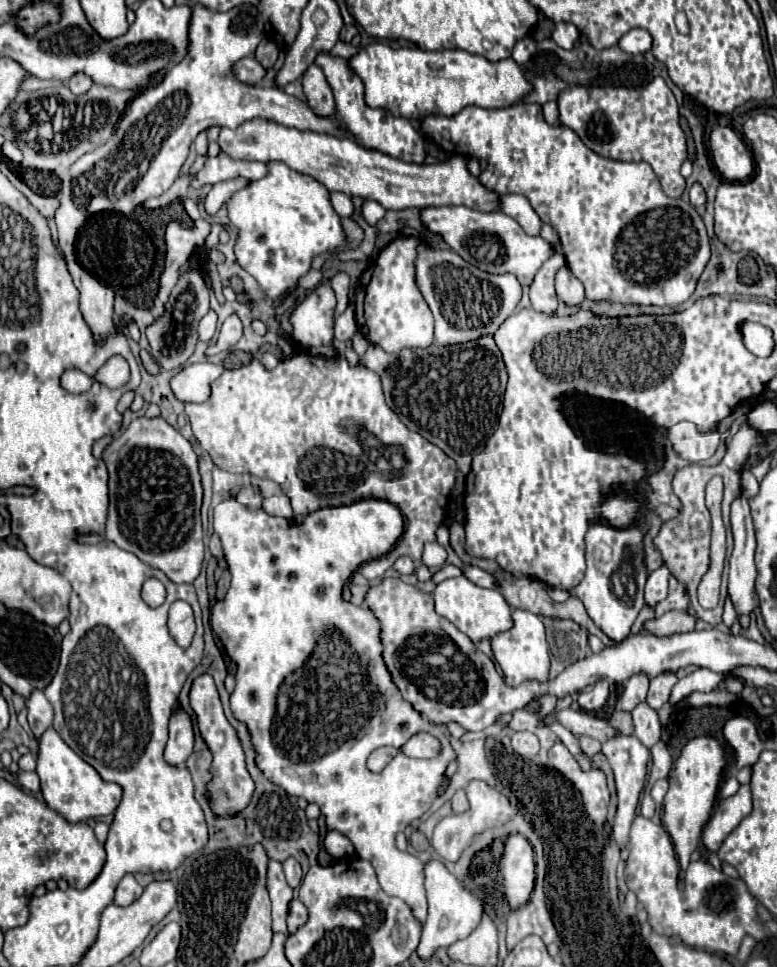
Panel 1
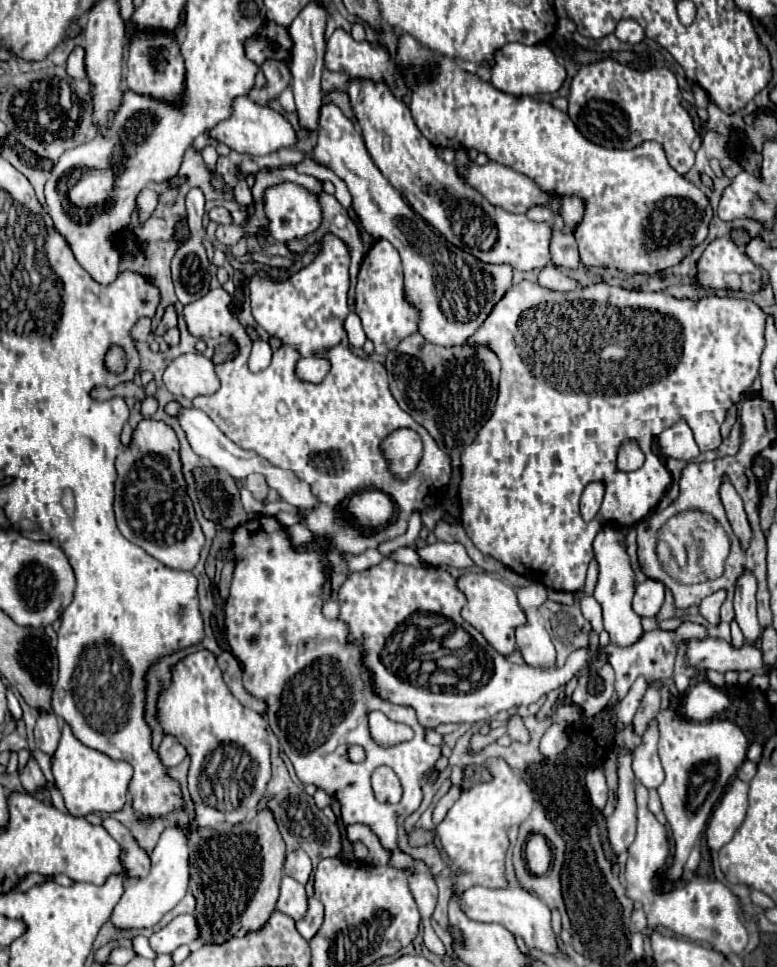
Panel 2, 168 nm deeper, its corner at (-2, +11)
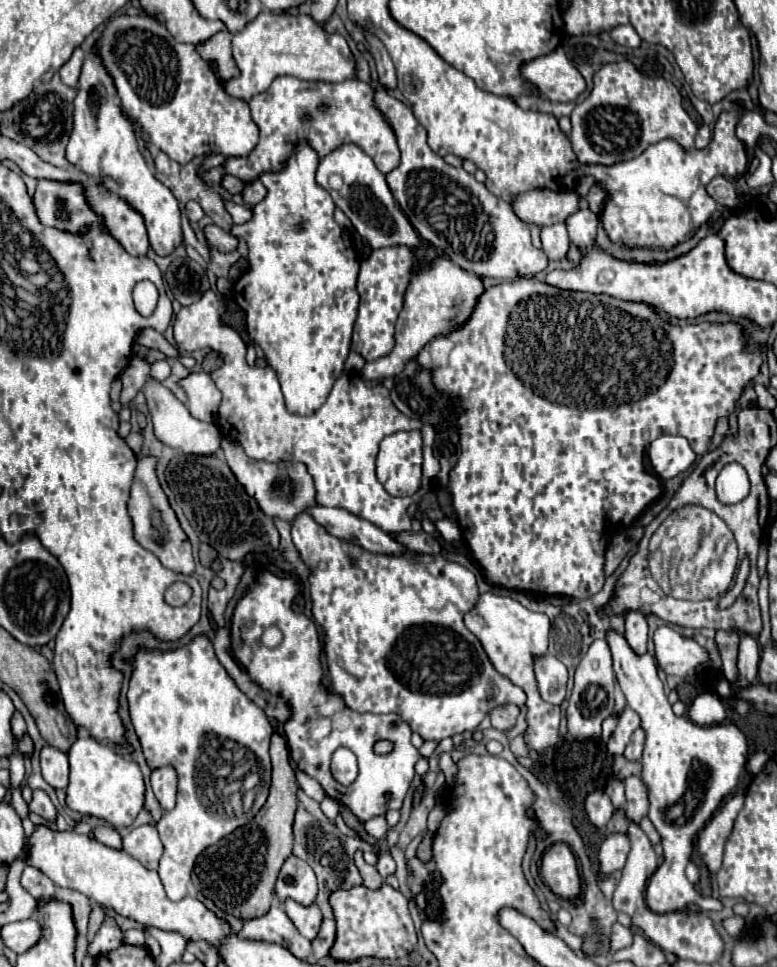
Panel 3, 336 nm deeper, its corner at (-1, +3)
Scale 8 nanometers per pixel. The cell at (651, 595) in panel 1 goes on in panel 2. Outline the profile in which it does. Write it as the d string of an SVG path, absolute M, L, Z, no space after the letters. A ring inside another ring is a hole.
M645 579L641 585L637 585L633 597L633 609L639 617L655 617L663 605L663 597L665 597L665 585L657 579Z

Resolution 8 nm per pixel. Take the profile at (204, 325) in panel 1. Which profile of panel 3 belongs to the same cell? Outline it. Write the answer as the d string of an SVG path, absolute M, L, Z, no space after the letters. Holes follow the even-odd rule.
M206 291L194 305L182 307L174 319L174 339L180 351L210 347L218 351L224 363L212 371L216 387L222 391L218 425L224 437L238 441L246 455L258 461L302 461L314 477L316 501L322 507L342 507L352 515L366 519L386 533L410 531L408 505L418 503L430 489L432 477L440 471L432 455L434 429L402 415L390 401L390 391L380 383L366 383L354 373L344 373L330 391L326 403L312 417L298 417L286 411L278 377L272 367L250 367L246 363L246 345L242 337L222 323L222 303L214 291ZM420 429L424 435L424 471L422 489L416 495L393 497L376 479L378 445L386 435Z

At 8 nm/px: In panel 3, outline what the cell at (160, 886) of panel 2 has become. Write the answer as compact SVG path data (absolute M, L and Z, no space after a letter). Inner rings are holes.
M196 635L188 645L184 647L178 647L178 649L170 649L170 651L160 651L160 649L152 649L152 651L146 651L146 649L138 649L134 653L134 657L130 659L130 665L132 665L132 675L130 675L130 683L128 683L128 693L126 693L126 699L128 699L128 711L130 711L130 721L134 725L134 731L138 735L138 741L142 745L142 755L148 763L148 767L154 771L154 769L160 769L160 767L172 767L178 775L178 799L176 799L176 807L168 813L162 815L162 819L156 823L158 827L158 833L160 833L160 839L164 843L164 855L160 859L160 881L166 889L166 895L170 899L176 899L180 901L186 893L188 893L188 883L190 883L190 871L194 867L194 861L196 857L208 847L208 845L214 845L218 843L222 837L230 835L234 829L238 829L240 825L248 823L258 811L260 807L264 805L266 797L268 797L268 787L270 787L270 755L268 755L268 747L270 747L270 735L272 735L272 725L266 717L266 713L254 703L250 701L240 689L238 685L234 683L234 679L226 673L226 669L220 665L218 657L214 655L214 647L212 647L212 641L208 639L208 635Z

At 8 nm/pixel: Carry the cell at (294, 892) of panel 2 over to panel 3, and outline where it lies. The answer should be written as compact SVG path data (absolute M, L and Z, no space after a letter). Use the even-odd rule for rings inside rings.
M288 899L284 903L284 909L288 913L288 917L292 919L292 923L296 925L296 929L308 939L312 941L318 935L318 925L322 925L322 911L316 905L300 905L292 899Z

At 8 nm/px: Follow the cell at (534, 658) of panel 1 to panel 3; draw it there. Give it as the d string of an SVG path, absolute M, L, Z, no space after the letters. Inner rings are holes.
M548 653L536 661L536 679L544 701L552 705L560 705L564 701L568 671L554 655Z

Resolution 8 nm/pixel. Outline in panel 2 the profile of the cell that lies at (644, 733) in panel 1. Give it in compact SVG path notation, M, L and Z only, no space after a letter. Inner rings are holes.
M657 719L649 721L643 737L641 737L641 745L635 747L635 755L633 755L633 771L637 775L637 781L643 783L647 789L651 787L659 787L663 783L663 767L657 755L657 741L659 741L659 727L657 727Z

